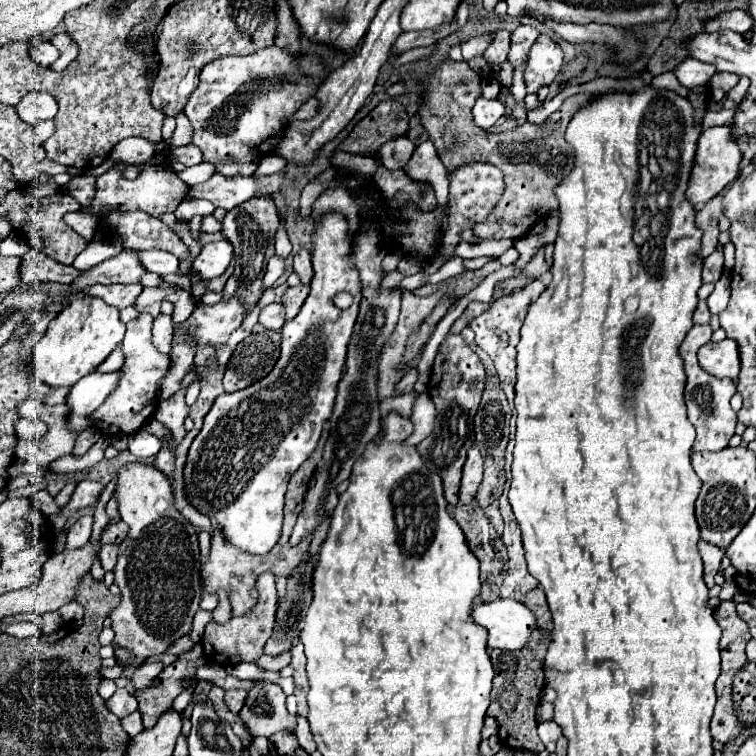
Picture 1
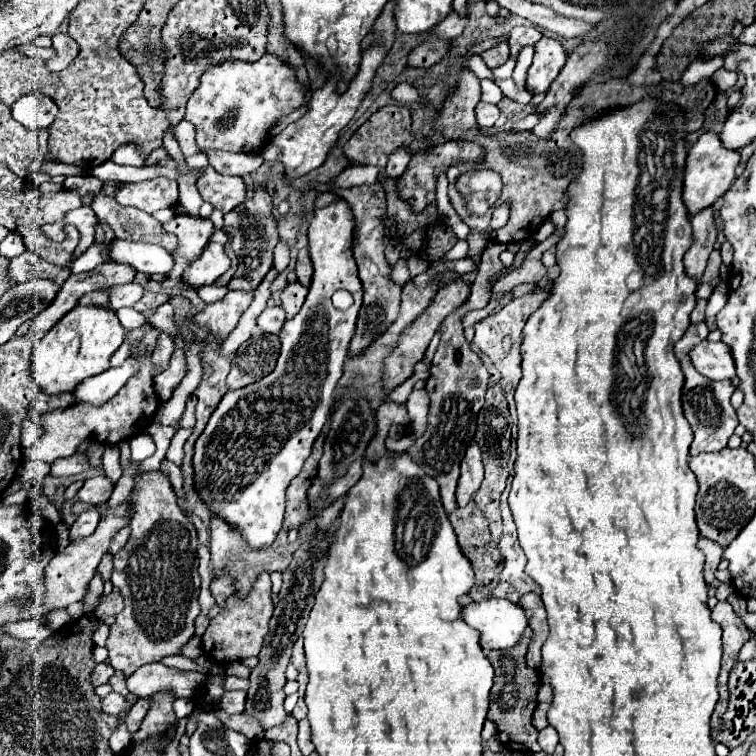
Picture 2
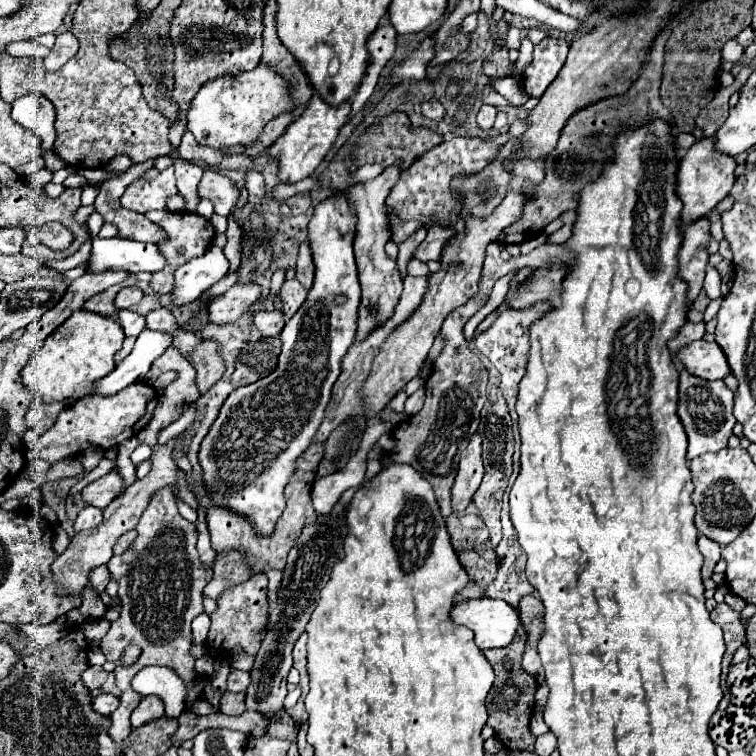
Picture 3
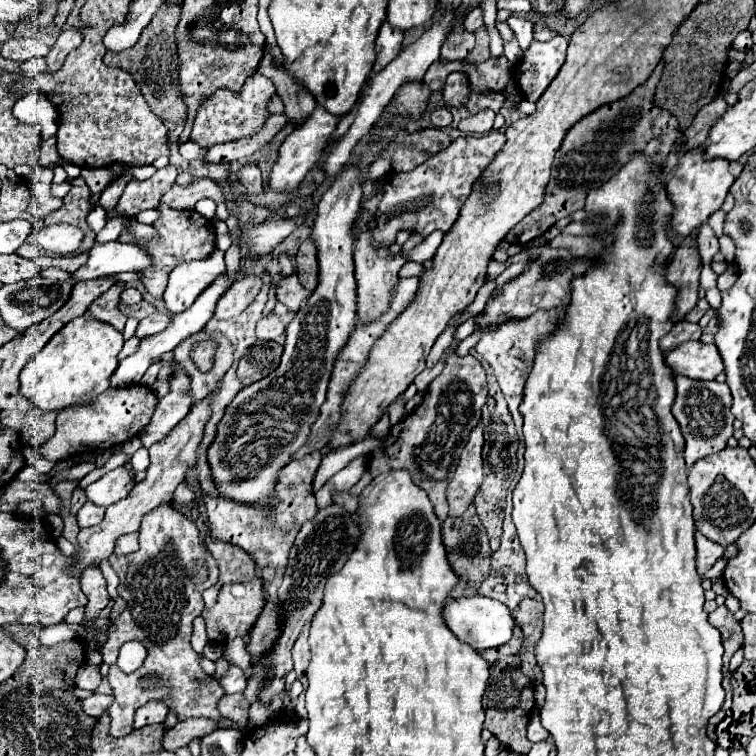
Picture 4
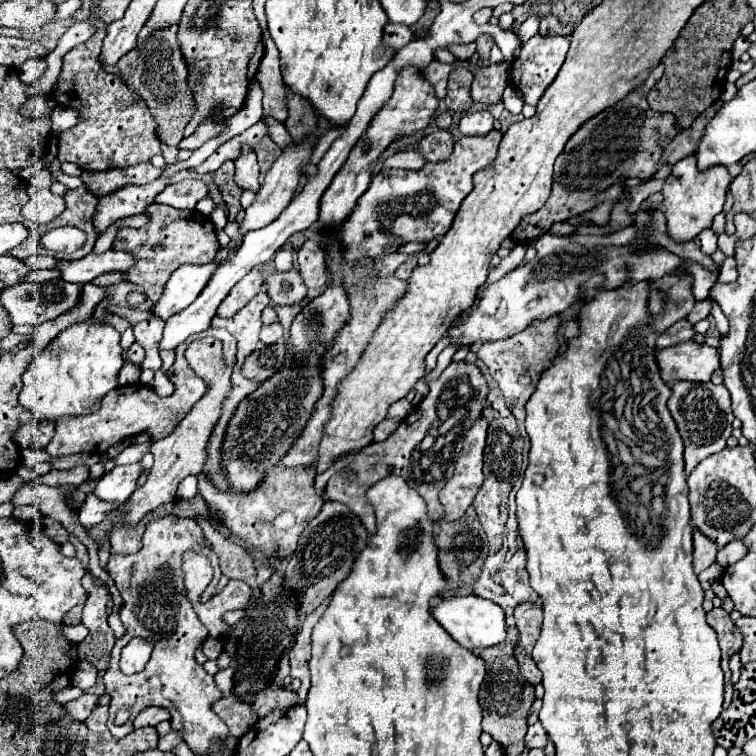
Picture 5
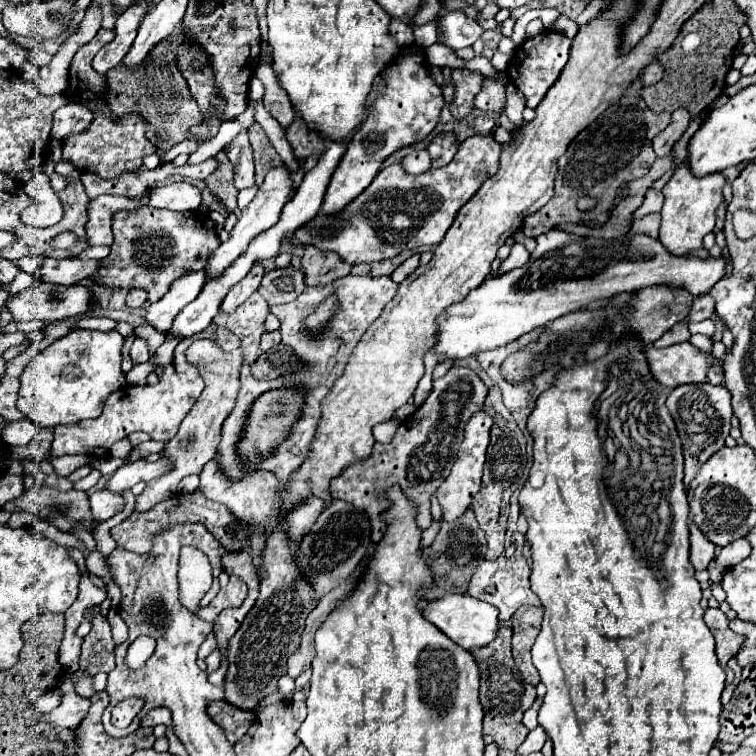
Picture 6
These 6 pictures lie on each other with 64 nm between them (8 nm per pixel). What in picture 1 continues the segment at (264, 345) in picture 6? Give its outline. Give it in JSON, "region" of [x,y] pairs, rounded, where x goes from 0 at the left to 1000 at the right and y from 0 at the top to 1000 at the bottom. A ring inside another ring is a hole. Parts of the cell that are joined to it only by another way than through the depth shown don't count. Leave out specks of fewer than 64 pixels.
{"region":[[[368,399],[349,405],[344,413],[344,429],[354,437],[370,437],[376,431],[376,405]]]}

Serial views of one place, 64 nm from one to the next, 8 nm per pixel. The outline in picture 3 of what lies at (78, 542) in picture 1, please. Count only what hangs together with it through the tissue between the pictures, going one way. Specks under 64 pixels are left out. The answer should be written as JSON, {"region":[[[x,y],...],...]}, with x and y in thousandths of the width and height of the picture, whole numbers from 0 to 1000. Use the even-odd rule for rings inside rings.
{"region":[[[114,669],[111,675],[106,675],[103,685],[98,688],[98,701],[108,704],[108,701],[122,701],[124,696],[130,696],[135,690],[135,675],[124,672],[124,669]]]}

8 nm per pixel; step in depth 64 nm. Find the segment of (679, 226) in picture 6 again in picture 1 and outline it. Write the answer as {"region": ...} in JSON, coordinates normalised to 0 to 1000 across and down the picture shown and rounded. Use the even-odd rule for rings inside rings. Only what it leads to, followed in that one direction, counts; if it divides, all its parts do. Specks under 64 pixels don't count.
{"region":[[[963,164],[934,169],[926,177],[913,246],[907,251],[907,259],[918,270],[918,275],[926,275],[929,270],[934,270],[939,262],[944,262],[960,243],[966,243],[976,233],[979,212],[981,212],[981,201],[979,201],[979,196],[974,190],[974,183],[968,180]]]}

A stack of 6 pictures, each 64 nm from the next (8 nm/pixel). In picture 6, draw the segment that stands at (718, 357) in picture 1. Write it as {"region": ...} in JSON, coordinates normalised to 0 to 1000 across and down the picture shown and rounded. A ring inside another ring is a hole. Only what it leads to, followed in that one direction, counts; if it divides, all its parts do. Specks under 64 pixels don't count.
{"region":[[[913,452],[884,460],[857,460],[854,474],[865,500],[886,516],[899,508],[934,505],[934,495],[947,479],[944,468],[937,468]]]}

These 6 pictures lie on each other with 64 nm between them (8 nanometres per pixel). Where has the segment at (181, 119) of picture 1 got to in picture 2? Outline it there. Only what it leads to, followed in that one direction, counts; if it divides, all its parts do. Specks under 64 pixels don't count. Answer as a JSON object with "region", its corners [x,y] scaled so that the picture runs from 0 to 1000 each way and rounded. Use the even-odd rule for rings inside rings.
{"region":[[[241,159],[233,169],[230,169],[230,180],[233,180],[233,188],[235,193],[241,196],[243,206],[251,206],[251,204],[259,204],[262,201],[262,193],[257,188],[257,167],[246,159]]]}

